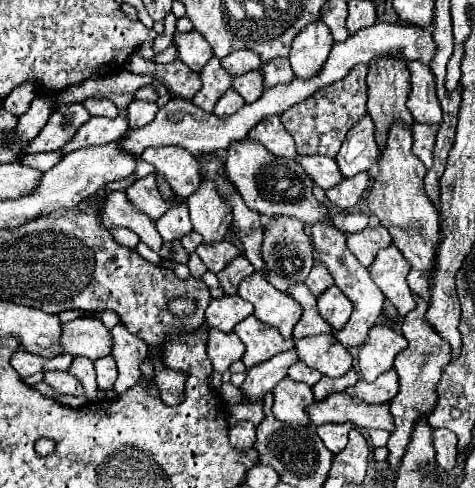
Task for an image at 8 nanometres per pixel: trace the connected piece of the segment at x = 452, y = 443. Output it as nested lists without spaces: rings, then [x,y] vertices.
[[[437,428],[433,430],[433,448],[435,460],[443,470],[451,470],[457,462],[457,436],[451,430]]]

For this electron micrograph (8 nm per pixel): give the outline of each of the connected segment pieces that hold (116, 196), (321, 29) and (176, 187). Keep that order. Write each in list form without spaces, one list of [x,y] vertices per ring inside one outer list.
[[[113,192],[109,194],[109,198],[105,200],[105,206],[101,210],[101,222],[105,228],[117,228],[117,226],[125,226],[133,232],[137,232],[139,240],[145,242],[149,248],[153,248],[155,252],[161,250],[161,236],[155,230],[155,222],[151,218],[147,218],[147,214],[143,214],[141,210],[135,210],[135,206],[131,206],[129,198],[125,192]]]
[[[321,20],[307,24],[299,32],[299,36],[295,36],[289,54],[289,62],[295,76],[297,78],[315,76],[323,68],[331,52],[331,46],[333,46],[333,38]]]
[[[157,146],[147,148],[141,158],[153,164],[157,172],[165,174],[171,190],[181,198],[193,194],[201,184],[199,162],[189,150],[183,150],[179,146]]]

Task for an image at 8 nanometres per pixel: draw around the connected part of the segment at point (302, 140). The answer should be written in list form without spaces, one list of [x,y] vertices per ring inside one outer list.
[[[357,64],[351,68],[351,72],[343,80],[315,92],[311,98],[291,106],[281,116],[285,130],[293,136],[297,144],[297,154],[301,156],[321,154],[329,158],[337,156],[345,134],[365,116],[365,104],[367,104],[365,76],[367,76],[367,64]]]

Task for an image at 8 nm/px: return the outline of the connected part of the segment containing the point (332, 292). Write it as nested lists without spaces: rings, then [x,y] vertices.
[[[331,286],[317,298],[317,308],[319,314],[333,326],[333,330],[341,330],[353,312],[351,300],[337,286]]]

